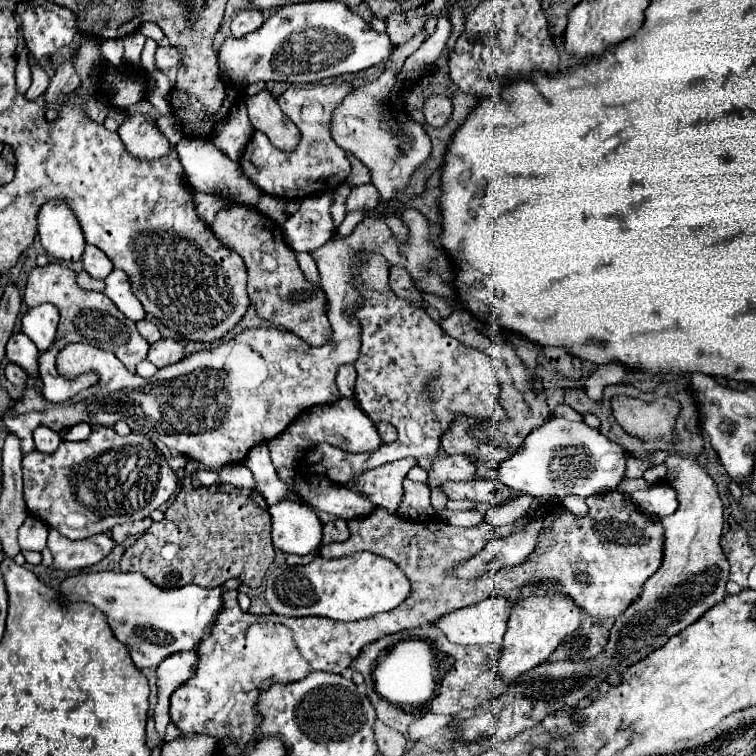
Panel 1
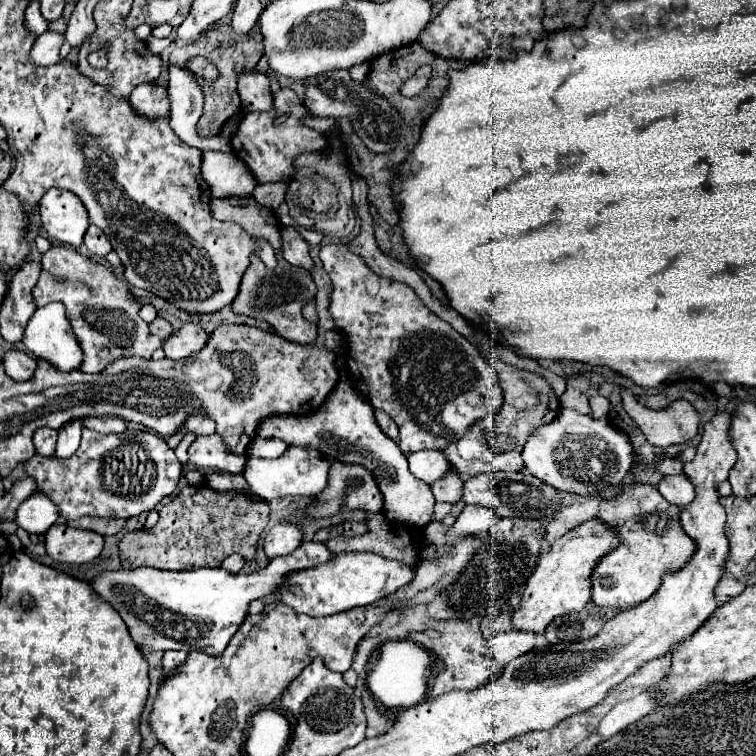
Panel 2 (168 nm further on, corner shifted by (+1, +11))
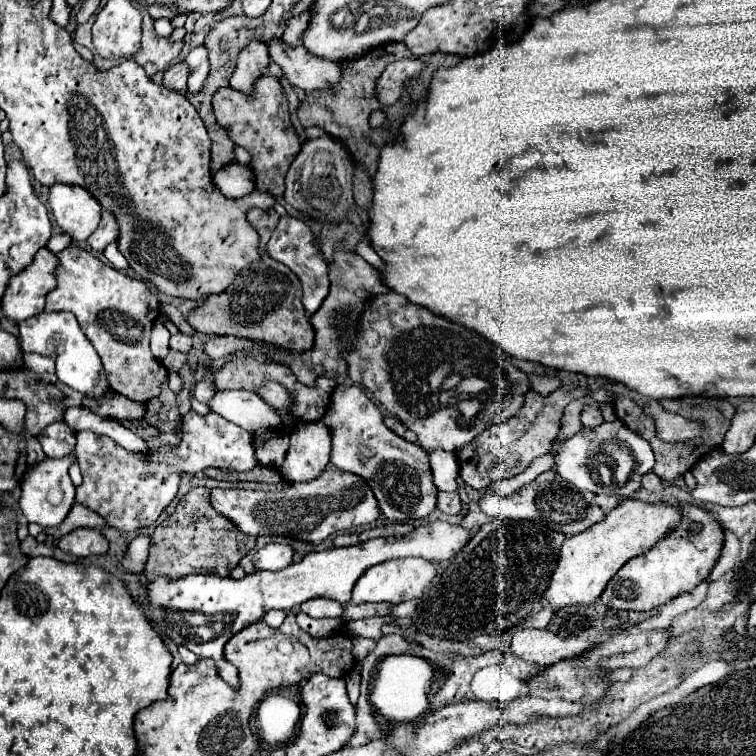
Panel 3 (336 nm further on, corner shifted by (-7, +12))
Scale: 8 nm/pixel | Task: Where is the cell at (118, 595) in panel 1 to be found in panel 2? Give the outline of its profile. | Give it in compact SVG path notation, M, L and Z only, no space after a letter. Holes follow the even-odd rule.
M306 541L294 553L276 557L266 569L256 573L228 573L218 569L190 569L190 571L160 571L152 567L102 571L92 579L92 589L102 595L126 621L130 635L138 649L148 655L168 649L200 649L204 653L222 653L238 631L248 613L248 603L260 599L280 587L286 573L296 569L316 567L332 555L324 543Z

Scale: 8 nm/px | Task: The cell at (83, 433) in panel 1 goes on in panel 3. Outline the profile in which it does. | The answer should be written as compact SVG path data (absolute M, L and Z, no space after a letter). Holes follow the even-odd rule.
M70 456L68 460L44 458L42 462L36 462L26 470L22 484L20 484L20 488L22 488L20 508L28 522L36 522L36 524L48 528L48 526L62 524L62 520L68 516L68 512L74 504L74 492L76 492L72 486L72 480L68 476L68 468L74 460L76 460L76 456Z

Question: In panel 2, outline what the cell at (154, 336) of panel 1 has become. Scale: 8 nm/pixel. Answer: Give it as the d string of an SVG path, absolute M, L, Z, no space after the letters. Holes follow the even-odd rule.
M156 317L152 323L148 323L148 327L150 327L150 333L160 337L162 341L172 333L172 325L166 319L162 319L162 317Z

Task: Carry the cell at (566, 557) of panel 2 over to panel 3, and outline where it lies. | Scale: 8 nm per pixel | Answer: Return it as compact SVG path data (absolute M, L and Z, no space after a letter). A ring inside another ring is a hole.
M622 500L600 524L588 528L588 532L576 534L562 544L558 568L544 594L544 602L562 608L568 604L590 604L606 588L608 580L632 558L650 550L654 544L664 540L682 520L682 512L672 504L648 504L640 500Z

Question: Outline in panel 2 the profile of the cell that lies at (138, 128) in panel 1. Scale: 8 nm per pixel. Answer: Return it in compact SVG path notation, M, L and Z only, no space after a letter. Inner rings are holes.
M140 85L130 95L130 105L136 115L156 121L168 113L168 95L164 87L158 85Z

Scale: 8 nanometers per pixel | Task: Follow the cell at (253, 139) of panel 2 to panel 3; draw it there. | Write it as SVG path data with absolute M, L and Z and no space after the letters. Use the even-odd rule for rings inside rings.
M260 76L254 86L256 88L252 94L236 92L234 88L220 88L220 92L216 92L212 98L216 122L220 124L220 128L228 130L228 136L234 144L250 152L256 188L262 192L270 192L272 196L282 196L284 176L300 150L300 140L290 124L288 100L278 80L272 76Z

